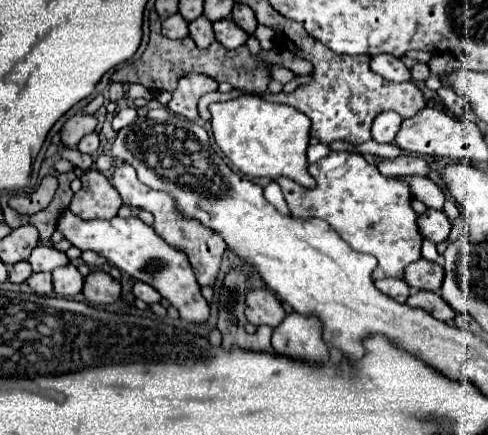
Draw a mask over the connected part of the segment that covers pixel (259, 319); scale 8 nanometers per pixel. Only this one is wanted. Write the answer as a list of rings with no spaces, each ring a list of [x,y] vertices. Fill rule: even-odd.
[[[252,289],[246,295],[246,319],[252,325],[276,327],[284,319],[286,311],[270,289]]]

